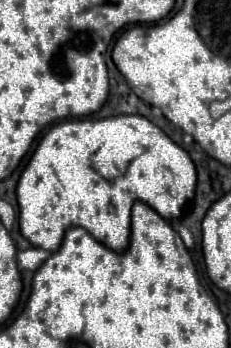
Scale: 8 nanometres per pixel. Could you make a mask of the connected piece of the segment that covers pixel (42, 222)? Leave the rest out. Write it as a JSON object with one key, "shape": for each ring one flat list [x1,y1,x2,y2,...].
{"shape":[[115,115,107,119,67,119,53,125,31,155,19,183,17,205,19,225,23,213,23,237,31,245,45,251,57,251,69,227,87,229,99,243,113,251,123,251,129,245,131,205,143,201,161,217,181,217,195,197,197,173,185,149,173,143,157,125,143,115]]}

